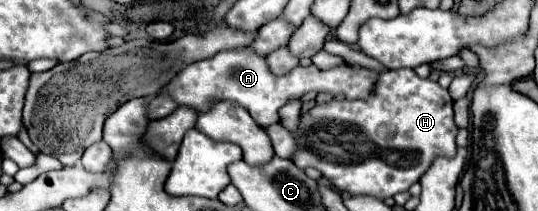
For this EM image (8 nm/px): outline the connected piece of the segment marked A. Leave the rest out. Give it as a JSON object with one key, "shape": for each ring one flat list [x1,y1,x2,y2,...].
{"shape":[[243,47,237,51,221,51,211,59,203,59,199,63,191,63,187,71,177,75,163,91,167,91,179,105,191,105,199,111,207,111,215,101,233,101,249,111,259,127,269,127,279,121,279,109,293,101,301,99,305,93,331,93,333,97,343,95,347,99,369,99,371,91,375,91,379,73,361,65,341,63,331,69,317,69,315,65,301,67,297,65,285,75,273,75,267,57,255,53,251,47]]}

